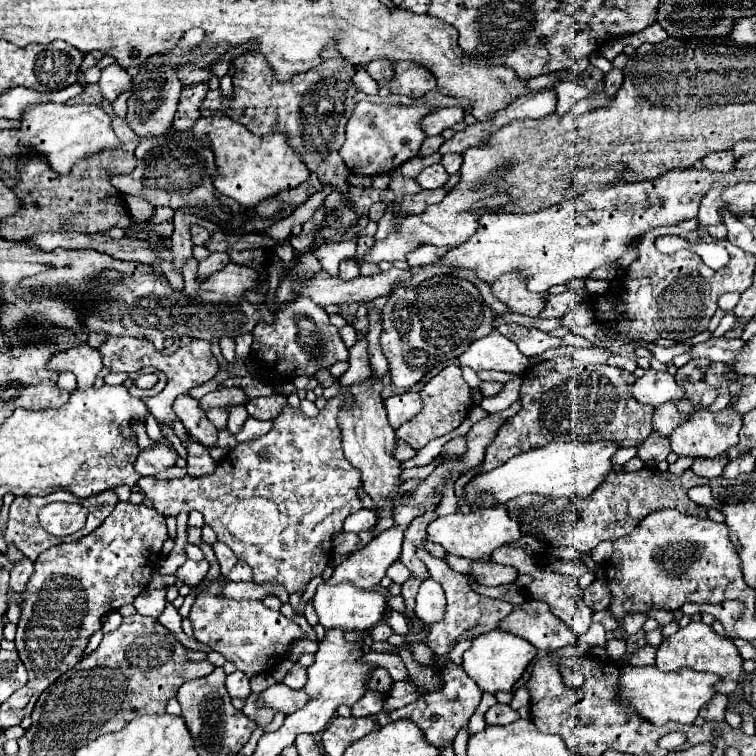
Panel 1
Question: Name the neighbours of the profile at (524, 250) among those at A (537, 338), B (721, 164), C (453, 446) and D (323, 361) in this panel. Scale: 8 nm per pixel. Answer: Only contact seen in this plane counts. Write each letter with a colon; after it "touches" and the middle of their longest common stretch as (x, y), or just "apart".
A: apart
B: touches (710, 169)
C: apart
D: touches (303, 295)

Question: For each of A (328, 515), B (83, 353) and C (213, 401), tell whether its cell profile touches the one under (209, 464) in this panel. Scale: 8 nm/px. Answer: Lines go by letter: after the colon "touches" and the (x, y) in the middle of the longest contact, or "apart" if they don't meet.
A: touches (204, 475)
B: apart
C: apart

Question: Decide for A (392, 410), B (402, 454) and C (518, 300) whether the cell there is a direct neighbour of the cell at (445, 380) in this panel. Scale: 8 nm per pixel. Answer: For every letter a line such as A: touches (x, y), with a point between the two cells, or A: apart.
A: touches (415, 414)
B: touches (407, 443)
C: apart

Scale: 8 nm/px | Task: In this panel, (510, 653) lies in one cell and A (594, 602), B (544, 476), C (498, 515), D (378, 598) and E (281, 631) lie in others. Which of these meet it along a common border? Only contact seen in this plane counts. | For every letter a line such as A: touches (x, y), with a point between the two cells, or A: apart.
A: apart
B: apart
C: apart
D: apart
E: apart

